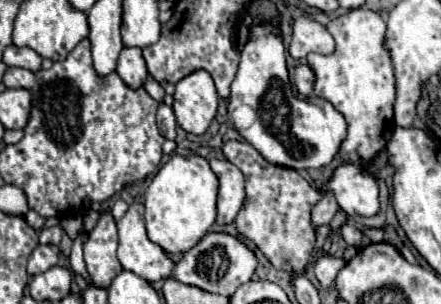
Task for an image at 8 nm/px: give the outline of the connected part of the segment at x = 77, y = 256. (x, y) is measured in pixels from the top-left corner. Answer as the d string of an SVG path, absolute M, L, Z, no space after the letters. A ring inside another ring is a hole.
M83 229L79 236L77 237L77 241L73 244L69 260L70 260L70 265L71 268L74 272L77 274L81 275L84 280L86 281L86 284L89 285L91 283L91 278L89 274L87 273L85 262L84 262L84 255L83 255L83 242L82 240L82 235L86 231Z

